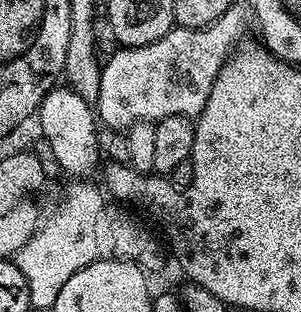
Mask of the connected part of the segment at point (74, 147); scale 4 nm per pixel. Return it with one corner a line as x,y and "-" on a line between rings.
63,86
53,87
52,91
44,95
43,102
38,109
38,121
40,128
44,131
44,140
48,143
48,148
52,151
52,156
56,159
56,164
64,172
69,172
72,178
88,178
96,167
99,169
100,164
100,136
96,133
98,129
98,116
89,106
87,101
81,98
71,87

